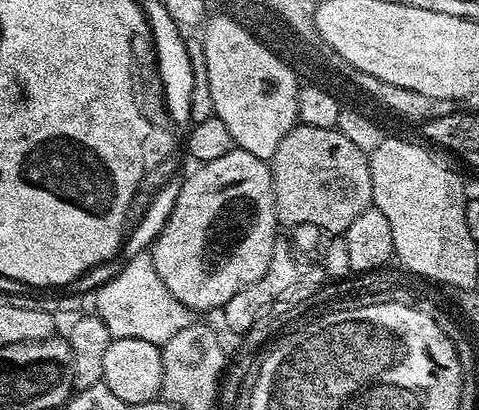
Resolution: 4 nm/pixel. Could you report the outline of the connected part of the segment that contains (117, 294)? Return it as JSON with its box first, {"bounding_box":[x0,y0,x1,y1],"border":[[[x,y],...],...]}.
{"bounding_box":[93,252,195,347],"border":[[[143,252],[127,260],[122,270],[115,277],[110,277],[98,289],[94,297],[93,312],[104,319],[111,338],[144,339],[161,347],[172,339],[172,335],[184,331],[184,327],[195,324],[195,314],[187,305],[180,303],[172,291],[164,285],[164,279],[156,273],[149,252]]]}

